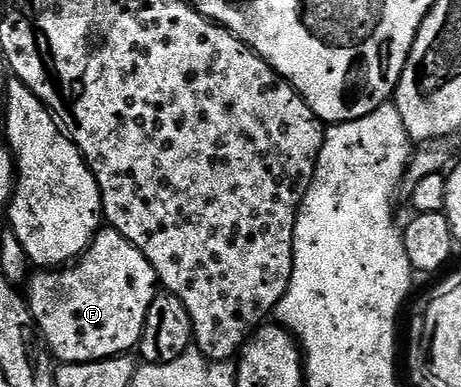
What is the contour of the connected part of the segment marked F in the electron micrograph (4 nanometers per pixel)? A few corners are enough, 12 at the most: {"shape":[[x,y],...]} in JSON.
{"shape":[[105,226],[29,309],[54,361],[124,356],[158,294],[151,262]]}

